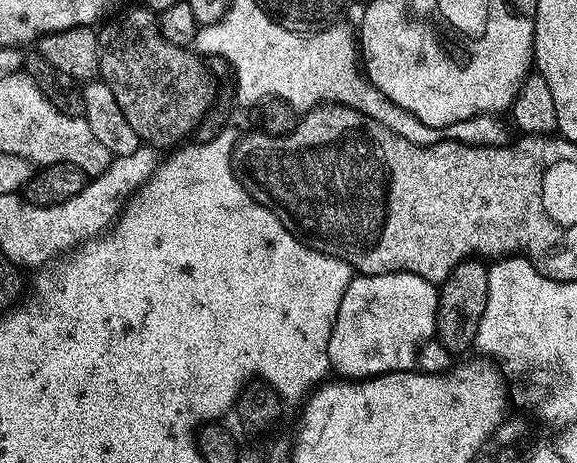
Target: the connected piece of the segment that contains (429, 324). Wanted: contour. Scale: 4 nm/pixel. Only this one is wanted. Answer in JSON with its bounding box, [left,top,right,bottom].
[328,273,438,379]

